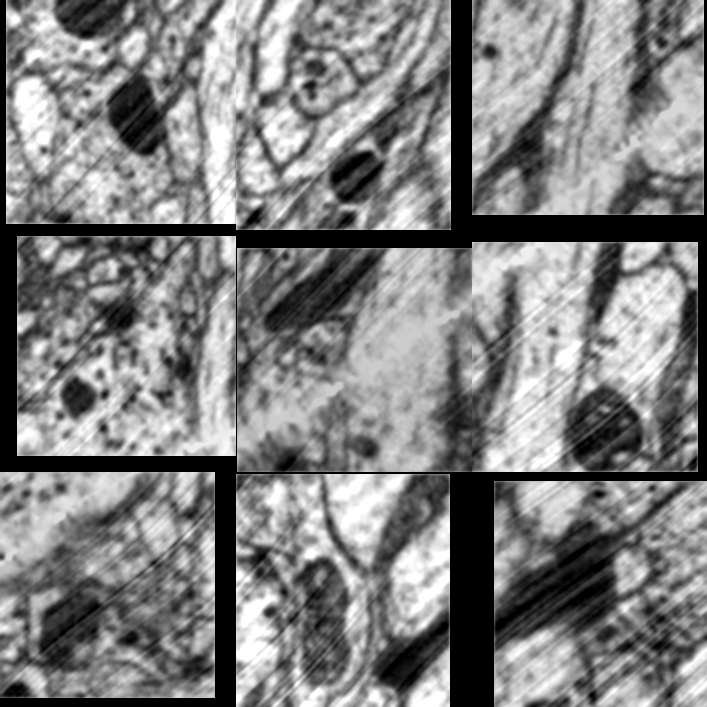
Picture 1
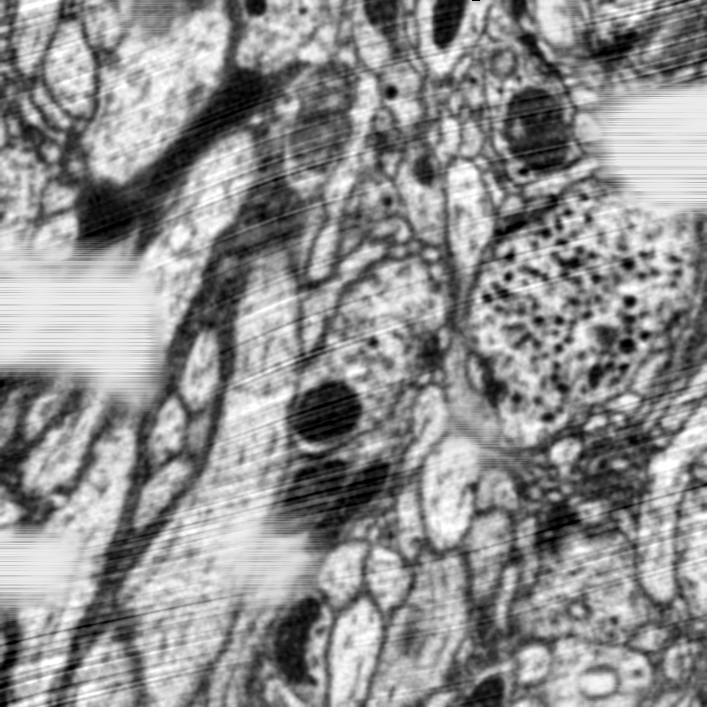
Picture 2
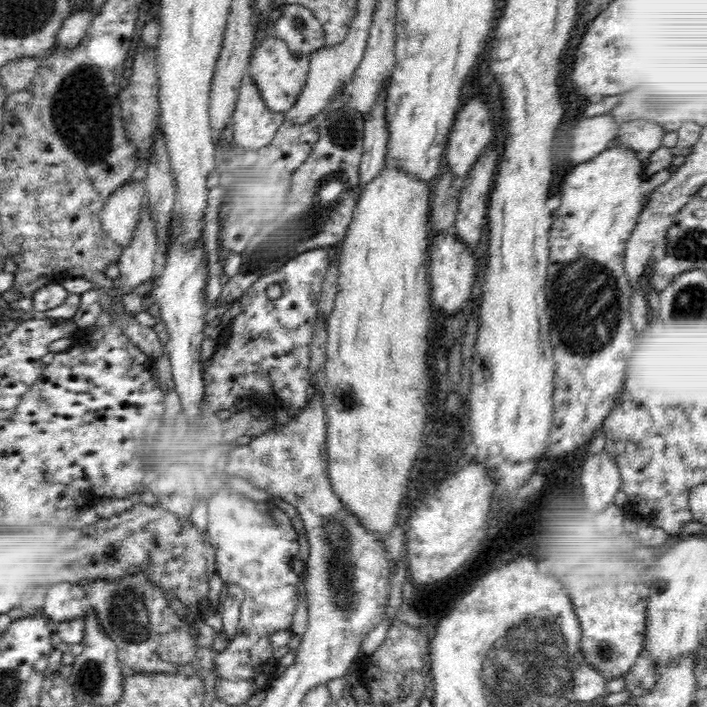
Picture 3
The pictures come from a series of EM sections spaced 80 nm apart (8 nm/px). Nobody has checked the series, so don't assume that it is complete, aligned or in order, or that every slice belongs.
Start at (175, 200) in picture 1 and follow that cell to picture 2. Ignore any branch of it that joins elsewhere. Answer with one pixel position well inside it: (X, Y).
(495, 488)

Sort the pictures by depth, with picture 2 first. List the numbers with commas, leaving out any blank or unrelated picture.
2, 1, 3

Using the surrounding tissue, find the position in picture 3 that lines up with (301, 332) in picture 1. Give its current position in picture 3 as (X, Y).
(287, 266)

